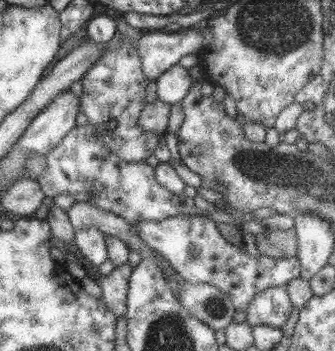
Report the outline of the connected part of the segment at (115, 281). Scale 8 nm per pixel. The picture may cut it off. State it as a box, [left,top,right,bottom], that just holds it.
[95,263,131,318]

